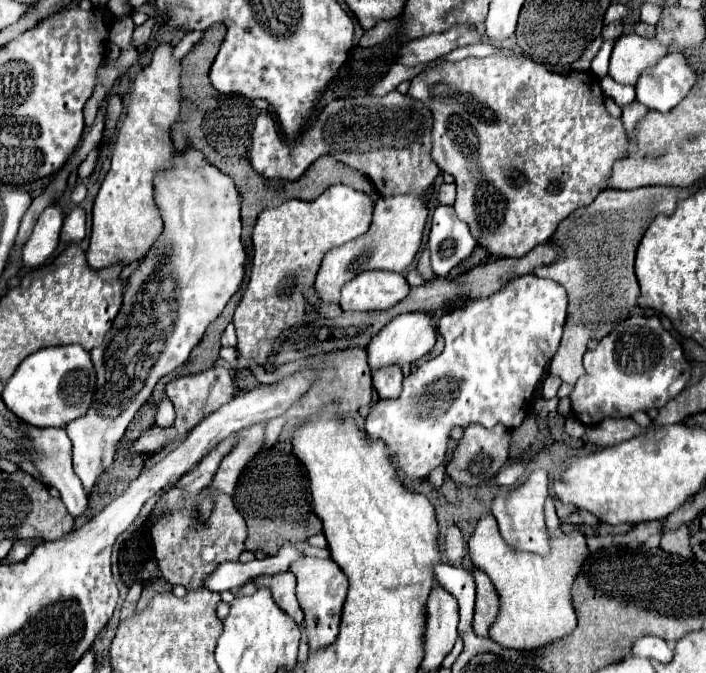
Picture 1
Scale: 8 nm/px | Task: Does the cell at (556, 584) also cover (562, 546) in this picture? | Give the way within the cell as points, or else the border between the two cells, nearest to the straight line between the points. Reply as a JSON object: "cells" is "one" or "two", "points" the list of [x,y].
{"cells":"one","points":[[563,565]]}

